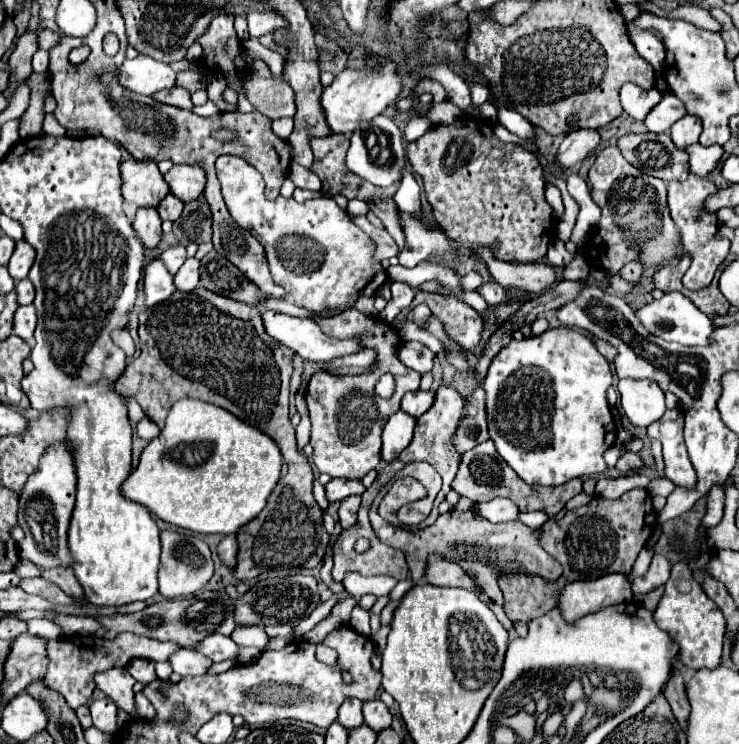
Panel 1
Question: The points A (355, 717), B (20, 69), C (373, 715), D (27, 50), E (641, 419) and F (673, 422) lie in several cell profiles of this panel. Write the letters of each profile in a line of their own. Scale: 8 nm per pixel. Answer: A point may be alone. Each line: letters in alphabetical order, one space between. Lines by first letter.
A
B D
C
E
F

